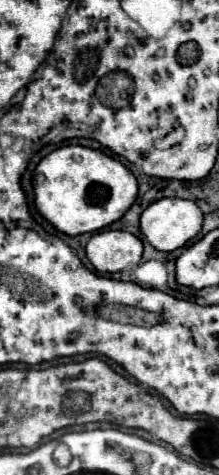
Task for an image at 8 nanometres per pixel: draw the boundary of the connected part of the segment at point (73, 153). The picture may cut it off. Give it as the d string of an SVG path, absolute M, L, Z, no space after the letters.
M86 146L52 150L36 166L32 186L38 214L68 236L98 232L114 220L120 220L138 192L136 178L120 160Z

